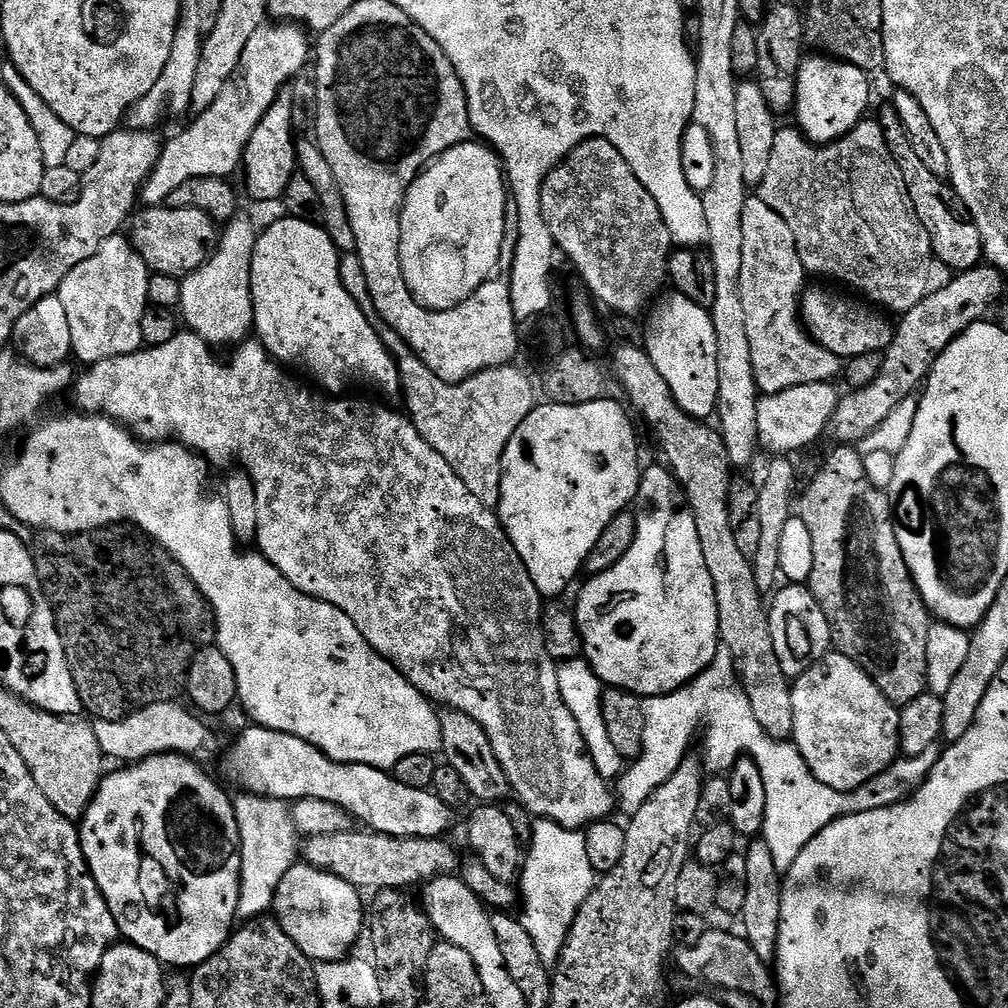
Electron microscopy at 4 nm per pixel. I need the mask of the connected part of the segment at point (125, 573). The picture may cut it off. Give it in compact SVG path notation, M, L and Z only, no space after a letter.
M110 524L97 526L91 532L45 532L33 544L30 551L36 563L36 573L44 586L44 593L52 603L52 613L56 619L56 629L62 638L62 646L66 650L66 662L70 666L70 674L74 678L74 686L80 695L81 709L89 717L96 720L122 720L133 712L141 712L155 704L171 704L179 701L185 695L188 686L188 675L194 658L202 649L209 647L216 639L216 616L208 604L207 598L198 590L198 586L186 574L186 570L177 562L174 556L168 553L168 549L162 547L159 542L154 541L139 528L125 524Z

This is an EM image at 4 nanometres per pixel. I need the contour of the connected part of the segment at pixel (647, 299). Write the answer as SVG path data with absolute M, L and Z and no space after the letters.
M594 136L561 160L544 179L542 218L550 226L557 249L568 255L569 262L584 279L593 301L604 303L609 313L639 317L661 295L660 287L668 280L668 259L674 251L672 235L658 210L658 202L650 198L650 190L638 182L626 158L610 142Z

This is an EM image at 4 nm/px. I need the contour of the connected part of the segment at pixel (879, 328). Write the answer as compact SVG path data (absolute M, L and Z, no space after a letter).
M812 286L805 287L801 295L800 319L808 329L808 335L826 350L830 350L830 354L851 358L871 352L883 353L884 349L890 346L894 331L893 321L888 321L889 317L883 311L859 299L856 300L847 300L846 297L839 296L828 288L812 288Z

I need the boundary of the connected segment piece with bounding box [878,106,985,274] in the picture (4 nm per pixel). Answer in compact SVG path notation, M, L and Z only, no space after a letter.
M895 107L882 109L878 113L878 119L884 127L886 146L890 146L890 154L894 162L898 162L898 170L902 170L906 190L910 190L910 202L914 202L914 210L918 210L918 218L922 226L926 226L926 234L930 234L933 257L939 263L941 260L946 267L953 268L951 271L956 274L981 267L985 259L982 234L960 195L953 190L947 179L930 174L930 169L924 165L922 158L918 158Z

